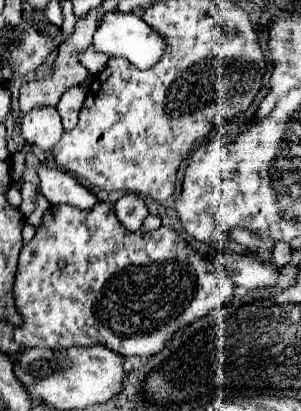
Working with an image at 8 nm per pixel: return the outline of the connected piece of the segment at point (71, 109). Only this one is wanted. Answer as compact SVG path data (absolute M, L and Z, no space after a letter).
M72 87L72 89L68 89L68 91L62 95L60 103L56 105L56 109L58 109L60 117L62 117L62 123L64 123L64 129L66 129L66 131L70 131L70 129L76 127L76 123L78 123L78 113L80 113L80 109L82 109L84 99L86 99L86 91L82 91L80 87Z

